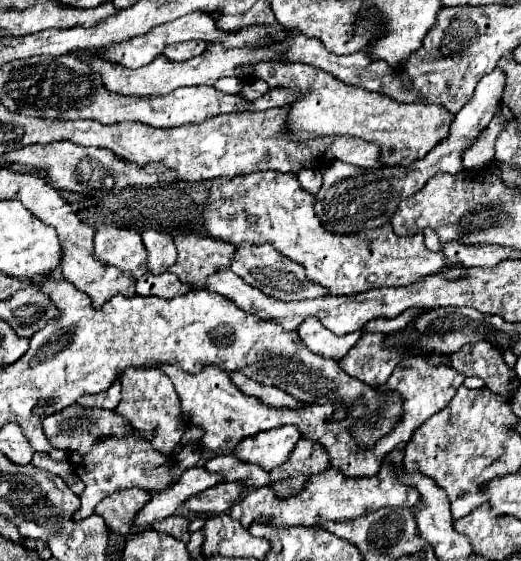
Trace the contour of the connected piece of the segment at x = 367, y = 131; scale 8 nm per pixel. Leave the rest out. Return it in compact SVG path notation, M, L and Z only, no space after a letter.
M256 63L248 67L250 75L264 79L270 89L288 87L304 91L304 99L290 105L288 113L288 137L310 139L314 135L354 135L366 141L374 141L382 147L384 165L408 167L416 159L422 159L436 143L448 137L452 113L446 113L440 105L426 103L394 103L394 99L380 93L370 93L334 79L326 71L318 71L304 63Z

